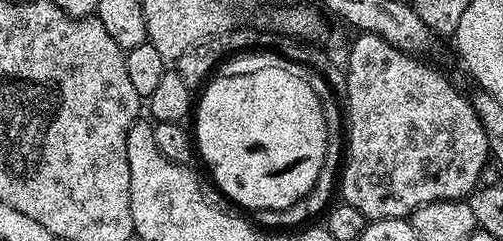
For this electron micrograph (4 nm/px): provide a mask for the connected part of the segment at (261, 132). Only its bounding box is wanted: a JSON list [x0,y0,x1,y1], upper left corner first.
[193,68,327,212]

